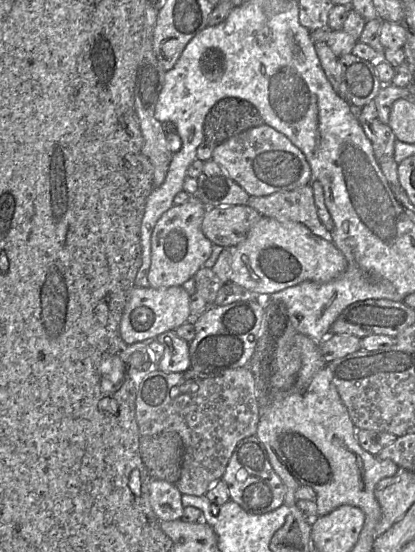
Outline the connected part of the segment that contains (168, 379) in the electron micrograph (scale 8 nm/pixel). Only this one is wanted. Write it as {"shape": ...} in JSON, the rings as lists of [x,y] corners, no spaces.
{"shape":[[[248,367],[226,370],[221,374],[203,375],[192,369],[166,373],[160,369],[134,371],[136,389],[136,421],[141,436],[176,432],[183,442],[181,476],[176,487],[182,494],[204,496],[210,487],[223,478],[236,445],[244,438],[256,435],[260,405],[256,396],[255,378]]]}

